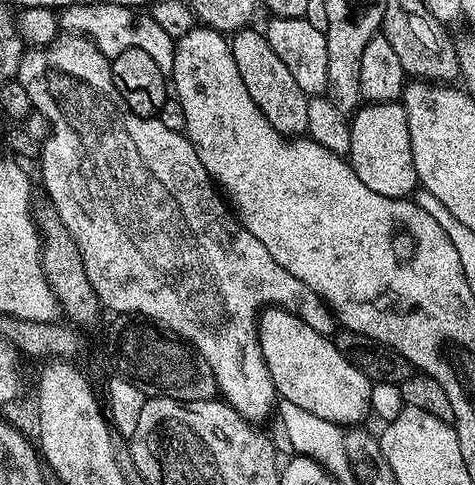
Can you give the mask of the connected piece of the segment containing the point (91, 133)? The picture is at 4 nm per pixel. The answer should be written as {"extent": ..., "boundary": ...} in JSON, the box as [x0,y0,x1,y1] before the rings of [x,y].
{"extent":[16,33,336,423],"boundary":[[[67,33],[60,35],[52,44],[46,45],[43,49],[27,48],[22,55],[22,62],[18,68],[18,75],[16,80],[24,87],[24,91],[28,91],[28,99],[31,106],[40,115],[44,115],[44,119],[50,124],[50,133],[46,136],[46,140],[41,142],[41,156],[40,164],[42,163],[42,185],[46,188],[46,193],[50,196],[53,212],[57,213],[58,218],[64,223],[64,227],[68,231],[68,235],[72,235],[72,239],[76,243],[76,247],[82,256],[84,263],[84,271],[88,275],[88,283],[92,283],[92,291],[96,291],[98,296],[99,306],[111,309],[111,314],[114,315],[137,315],[139,317],[148,317],[150,320],[161,325],[163,329],[175,333],[176,336],[181,337],[183,341],[191,344],[197,349],[198,354],[208,363],[208,367],[212,367],[212,371],[216,375],[216,383],[218,384],[218,392],[224,398],[227,405],[231,405],[241,417],[245,417],[251,423],[262,423],[266,416],[271,415],[272,406],[276,401],[276,394],[274,391],[274,384],[272,383],[272,375],[268,375],[268,367],[264,363],[264,355],[260,351],[260,339],[258,338],[258,318],[260,310],[263,307],[281,307],[287,309],[290,313],[294,313],[300,319],[304,319],[304,323],[308,323],[308,327],[313,329],[320,329],[323,333],[330,335],[335,332],[336,318],[334,312],[331,311],[322,298],[316,295],[316,291],[312,291],[312,287],[308,287],[304,283],[300,283],[300,279],[296,279],[296,275],[292,275],[292,271],[284,271],[284,267],[280,267],[280,263],[276,263],[276,259],[272,259],[272,255],[268,255],[268,247],[264,247],[264,243],[260,243],[260,239],[256,239],[256,235],[252,235],[252,231],[248,231],[243,227],[241,221],[232,212],[231,206],[224,200],[223,194],[216,188],[215,182],[211,181],[208,171],[204,167],[204,163],[200,163],[200,155],[196,155],[194,145],[191,143],[189,137],[185,133],[177,133],[176,131],[168,131],[168,127],[164,127],[164,123],[160,123],[157,117],[141,117],[136,115],[128,107],[128,103],[124,103],[124,99],[120,95],[120,91],[116,91],[116,83],[112,83],[112,71],[110,70],[111,58],[105,57],[102,52],[94,44],[90,42],[89,37],[79,37],[77,33]]]}

